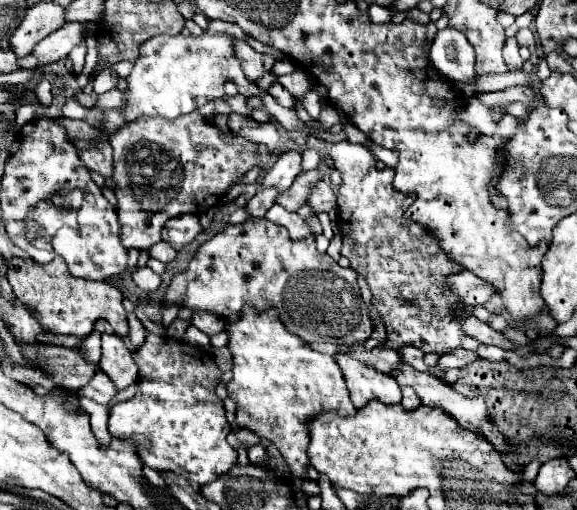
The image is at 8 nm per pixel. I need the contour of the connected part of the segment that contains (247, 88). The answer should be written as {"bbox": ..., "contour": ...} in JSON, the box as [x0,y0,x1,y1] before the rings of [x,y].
{"bbox":[87,32,307,132],"contour":[[[203,32],[201,36],[161,34],[161,36],[149,38],[141,46],[141,54],[135,60],[135,68],[131,70],[131,74],[127,78],[129,86],[125,90],[125,100],[127,100],[125,110],[123,112],[107,112],[107,114],[99,114],[99,110],[91,110],[87,114],[87,122],[97,132],[103,132],[105,128],[117,130],[123,124],[127,124],[135,118],[141,118],[141,116],[165,116],[165,118],[173,120],[181,114],[189,114],[189,112],[201,108],[209,98],[223,98],[223,84],[235,82],[239,88],[239,94],[243,94],[243,96],[261,94],[265,108],[287,130],[307,128],[307,124],[301,122],[291,108],[285,110],[269,94],[259,92],[259,88],[245,78],[241,64],[235,58],[233,44],[235,44],[235,38],[225,32],[221,32],[221,34]]]}

